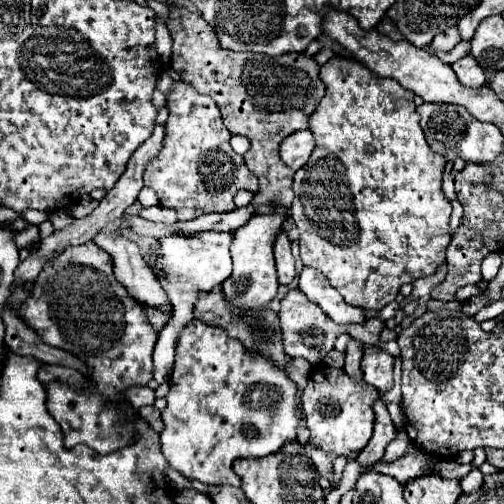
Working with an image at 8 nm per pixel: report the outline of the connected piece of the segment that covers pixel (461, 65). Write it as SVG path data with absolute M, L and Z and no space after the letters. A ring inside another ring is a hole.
M464 56L458 62L452 64L452 70L456 72L458 80L468 86L468 88L478 88L484 86L486 82L486 74L484 70L478 66L478 62L474 60L474 56Z

